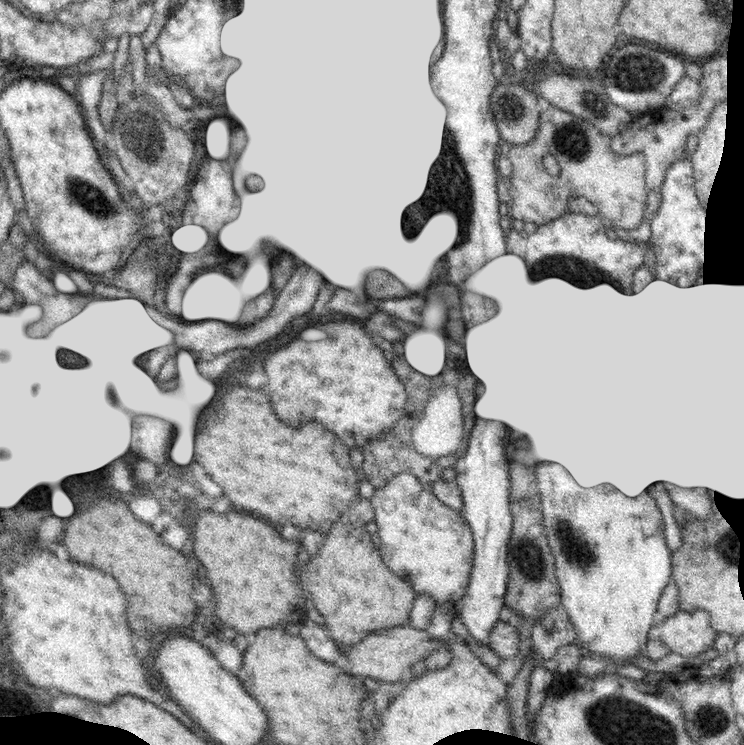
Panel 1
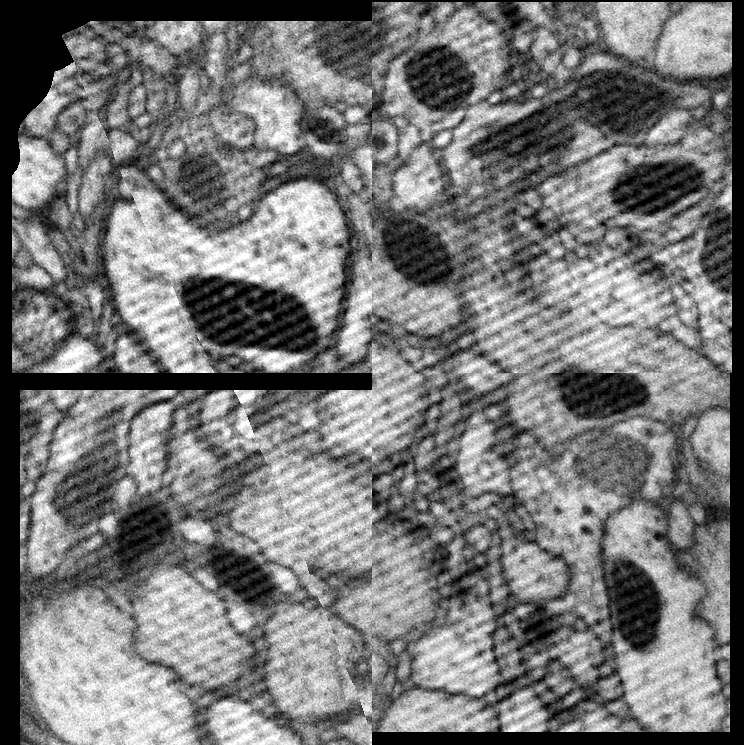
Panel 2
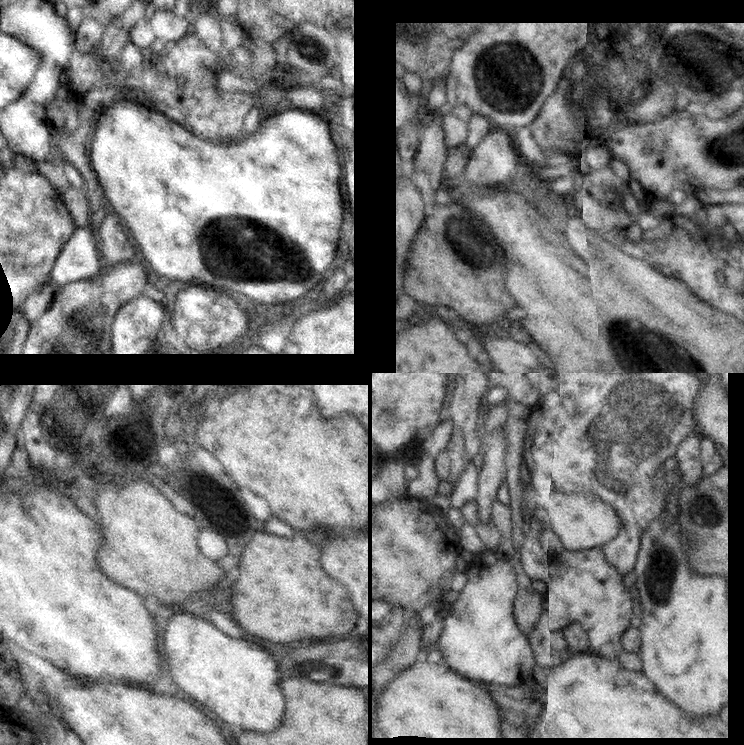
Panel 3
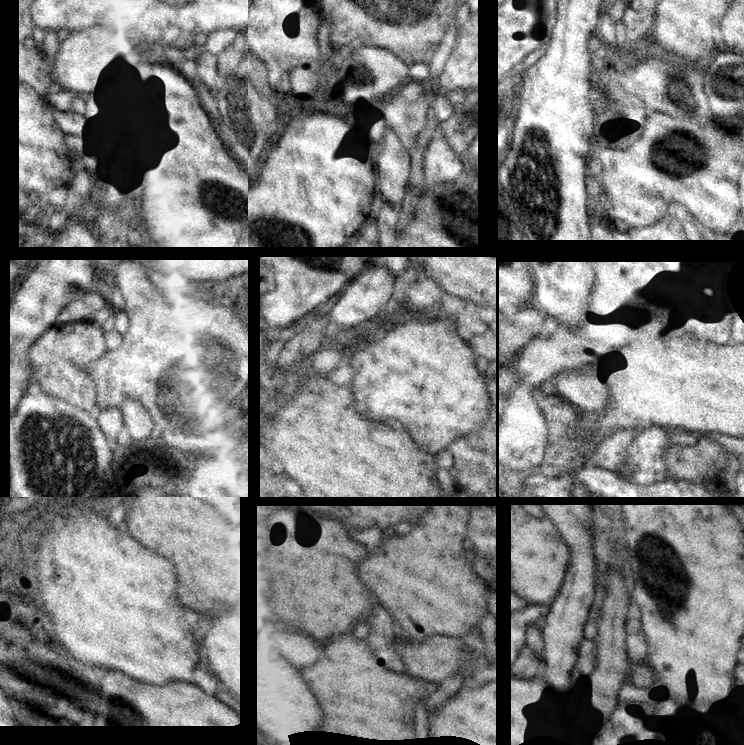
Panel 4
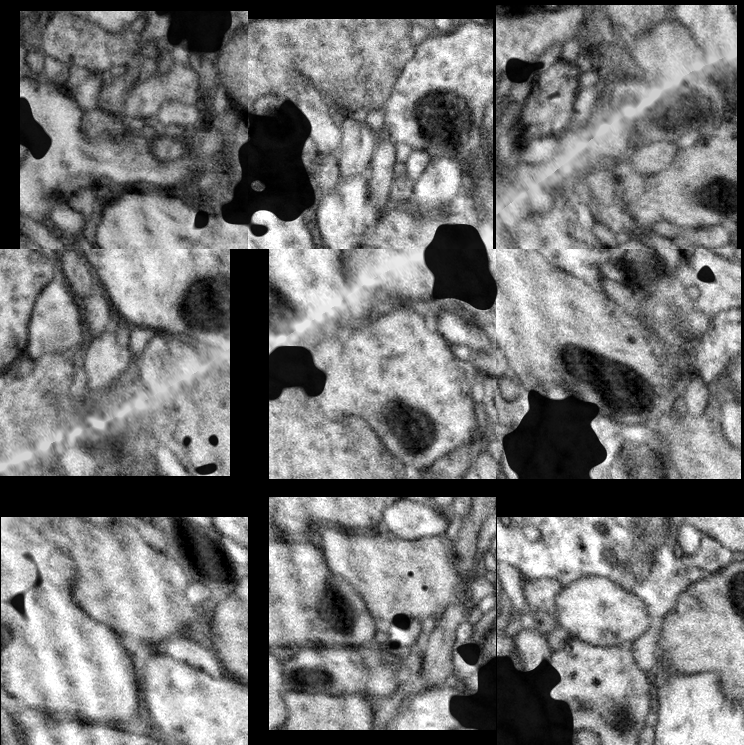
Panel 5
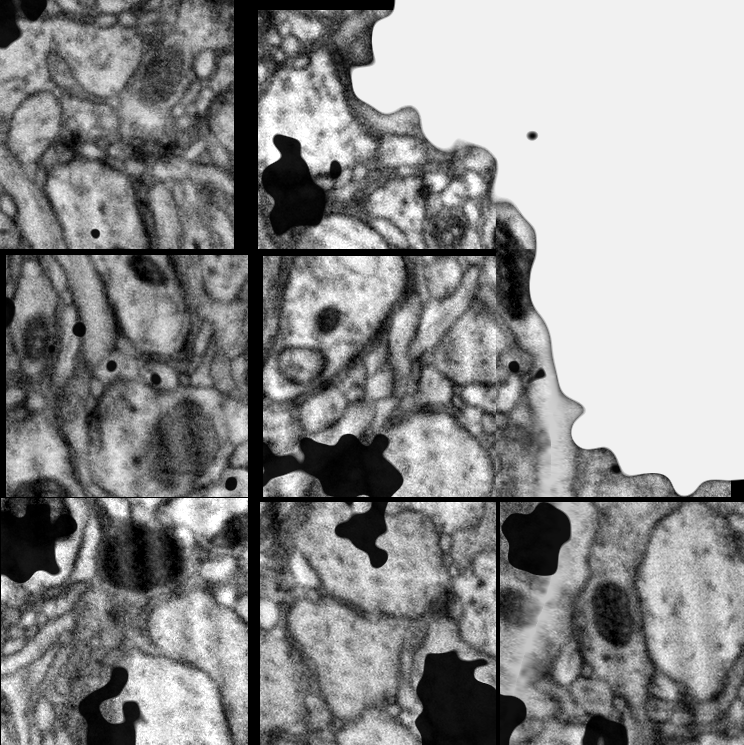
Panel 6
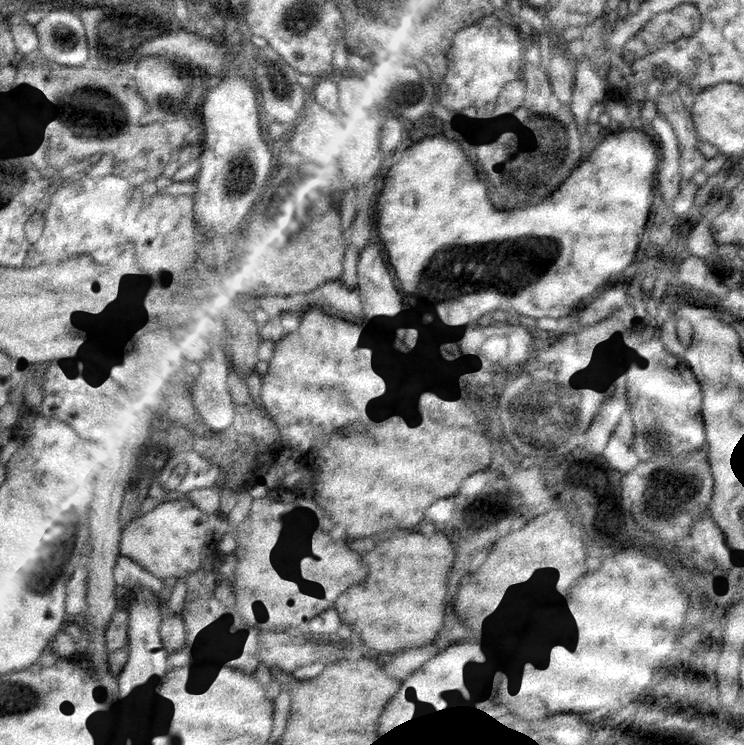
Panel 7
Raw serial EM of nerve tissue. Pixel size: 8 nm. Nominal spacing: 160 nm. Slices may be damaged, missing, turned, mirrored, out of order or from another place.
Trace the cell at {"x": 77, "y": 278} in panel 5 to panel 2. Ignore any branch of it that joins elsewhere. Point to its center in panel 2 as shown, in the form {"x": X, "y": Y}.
{"x": 131, "y": 359}

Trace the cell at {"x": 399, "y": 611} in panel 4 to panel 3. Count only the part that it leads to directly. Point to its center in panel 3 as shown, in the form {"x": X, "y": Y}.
{"x": 404, "y": 554}

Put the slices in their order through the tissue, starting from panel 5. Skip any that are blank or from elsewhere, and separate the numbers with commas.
5, 3, 2, 7, 4, 1, 6

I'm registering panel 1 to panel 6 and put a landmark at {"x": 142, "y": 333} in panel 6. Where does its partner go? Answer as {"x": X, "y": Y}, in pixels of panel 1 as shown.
{"x": 66, "y": 247}

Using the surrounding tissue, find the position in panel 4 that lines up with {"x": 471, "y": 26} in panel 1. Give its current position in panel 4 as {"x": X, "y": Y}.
{"x": 577, "y": 27}

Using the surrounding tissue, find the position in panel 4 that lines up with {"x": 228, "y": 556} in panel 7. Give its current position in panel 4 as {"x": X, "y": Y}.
{"x": 480, "y": 564}

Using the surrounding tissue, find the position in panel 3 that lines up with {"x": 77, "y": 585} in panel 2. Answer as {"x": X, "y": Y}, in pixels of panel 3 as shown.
{"x": 63, "y": 514}

